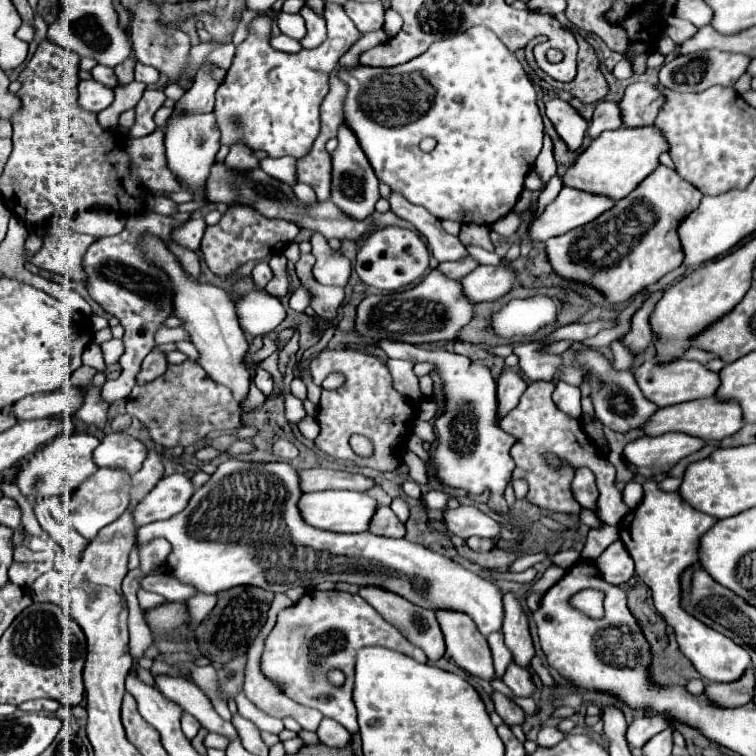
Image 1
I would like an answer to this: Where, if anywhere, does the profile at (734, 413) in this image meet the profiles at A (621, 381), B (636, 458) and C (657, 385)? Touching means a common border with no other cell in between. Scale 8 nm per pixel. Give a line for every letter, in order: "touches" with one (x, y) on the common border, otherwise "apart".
A: touches (649, 419)
B: touches (679, 432)
C: touches (687, 401)

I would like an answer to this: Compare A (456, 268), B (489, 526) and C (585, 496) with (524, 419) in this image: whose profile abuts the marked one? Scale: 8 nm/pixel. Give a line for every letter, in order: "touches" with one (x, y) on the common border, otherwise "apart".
A: apart
B: apart
C: touches (595, 482)

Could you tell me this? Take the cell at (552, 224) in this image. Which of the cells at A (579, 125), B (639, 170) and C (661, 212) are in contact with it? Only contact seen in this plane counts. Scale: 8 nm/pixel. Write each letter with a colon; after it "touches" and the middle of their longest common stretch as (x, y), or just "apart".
A: apart
B: touches (590, 192)
C: touches (583, 225)

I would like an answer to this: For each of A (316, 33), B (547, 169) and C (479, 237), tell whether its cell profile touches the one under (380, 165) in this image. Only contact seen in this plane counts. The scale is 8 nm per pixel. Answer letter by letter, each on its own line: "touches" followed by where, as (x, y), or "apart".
A: apart
B: touches (539, 151)
C: touches (476, 223)

